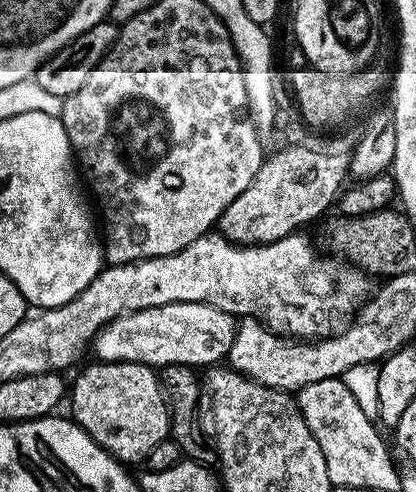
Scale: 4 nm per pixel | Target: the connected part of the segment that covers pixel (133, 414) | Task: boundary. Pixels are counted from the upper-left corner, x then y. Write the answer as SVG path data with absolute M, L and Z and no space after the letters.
M93 361L93 366L88 366L76 379L70 382L70 402L72 398L71 417L75 422L86 431L90 436L90 440L94 440L94 444L98 444L110 456L114 456L120 462L131 464L131 462L147 463L151 450L158 444L162 444L162 440L169 437L170 427L168 425L168 401L164 398L164 389L160 386L159 373L153 367L142 364L141 362L102 362Z

